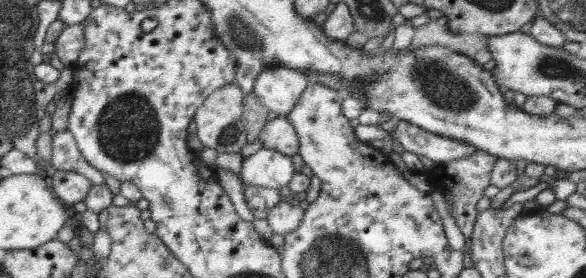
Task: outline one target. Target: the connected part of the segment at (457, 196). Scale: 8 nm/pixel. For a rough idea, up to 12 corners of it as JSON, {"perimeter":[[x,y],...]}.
{"perimeter":[[496,156],[435,162],[433,190],[451,192],[453,216],[469,240],[477,202],[491,184]]}

